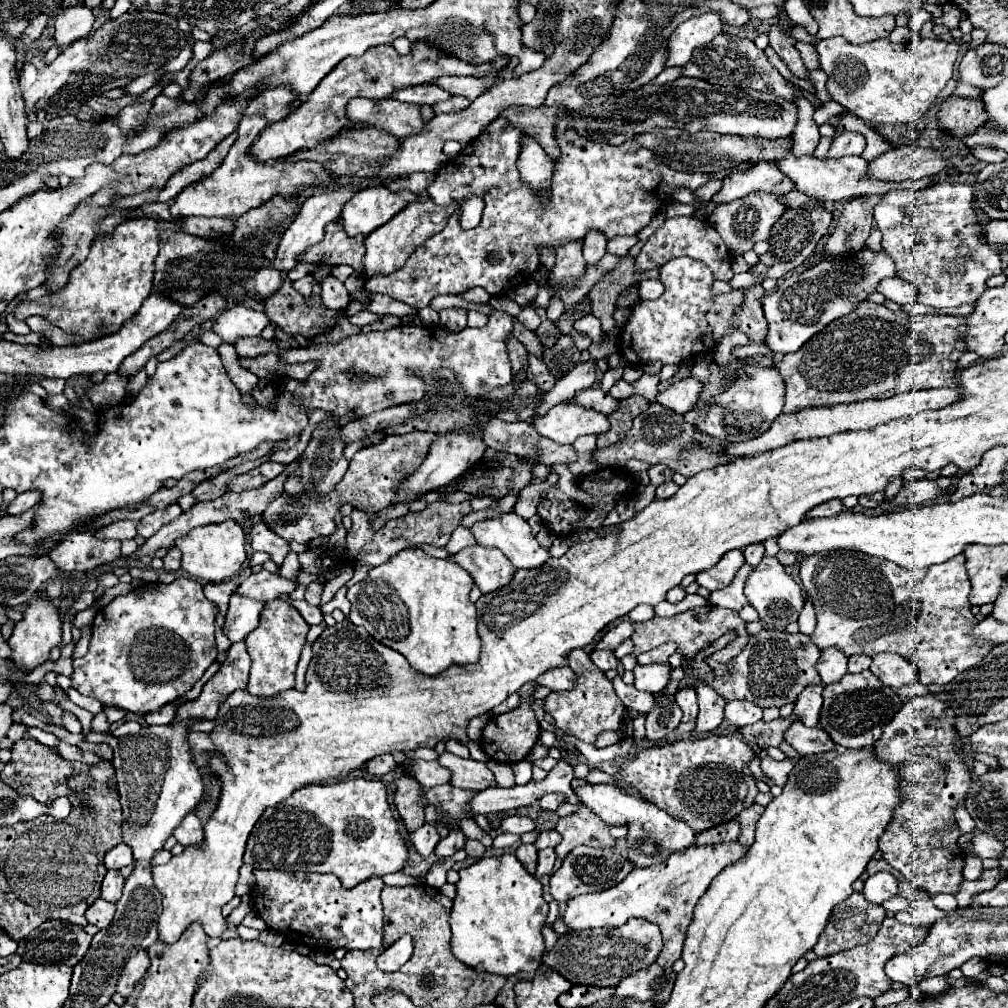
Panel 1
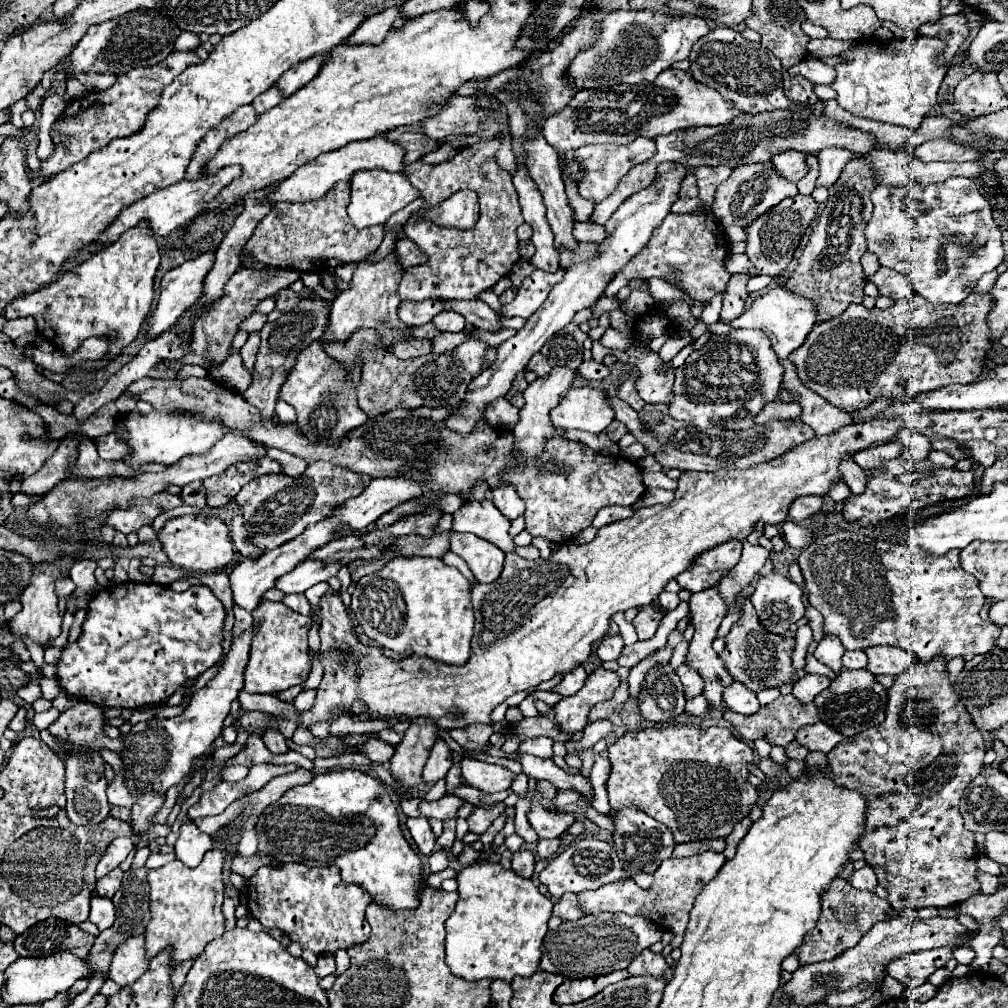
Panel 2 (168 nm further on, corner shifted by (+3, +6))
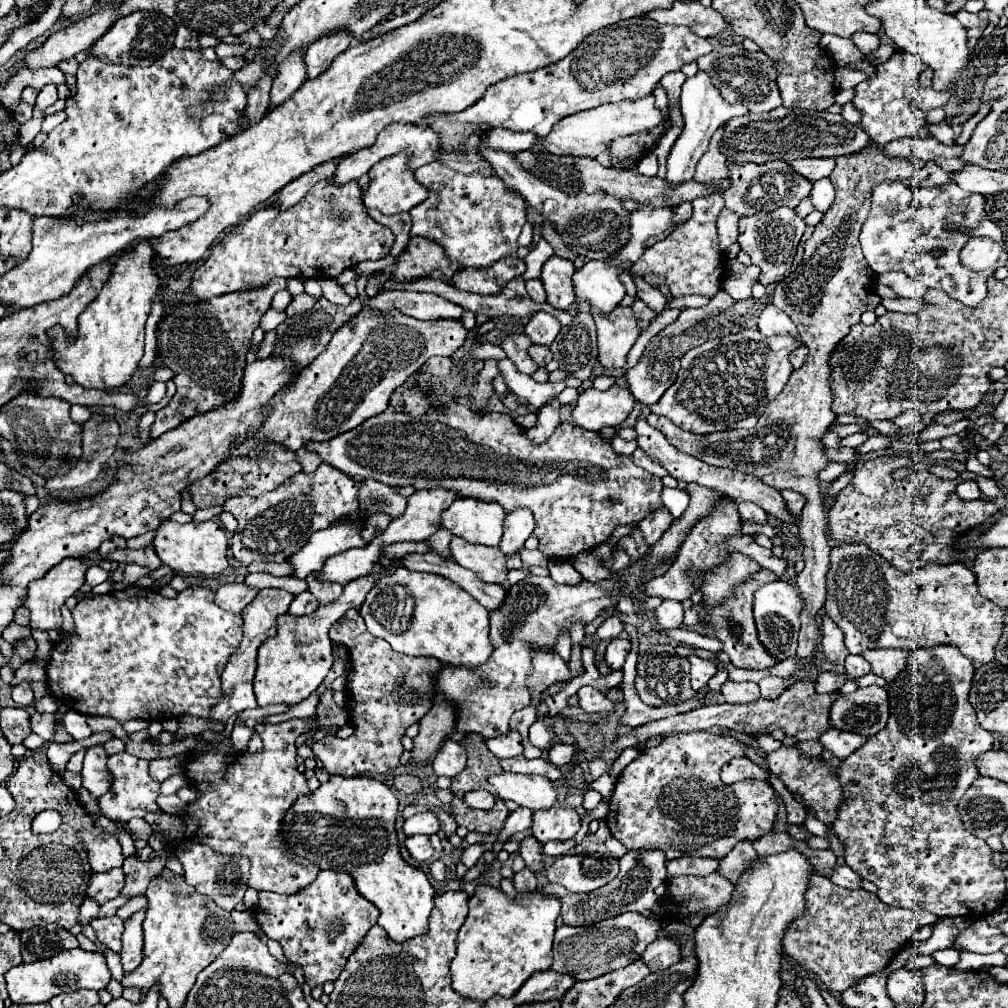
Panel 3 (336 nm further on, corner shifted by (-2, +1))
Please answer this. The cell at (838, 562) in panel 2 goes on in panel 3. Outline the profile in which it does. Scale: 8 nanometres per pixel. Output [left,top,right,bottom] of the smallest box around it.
[826,545,1006,663]

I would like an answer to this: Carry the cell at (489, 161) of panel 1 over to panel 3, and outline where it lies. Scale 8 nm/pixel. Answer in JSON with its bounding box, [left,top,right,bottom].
[410,161,526,269]

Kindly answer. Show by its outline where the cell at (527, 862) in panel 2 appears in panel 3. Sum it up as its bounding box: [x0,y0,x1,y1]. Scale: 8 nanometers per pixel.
[514,867,536,891]

